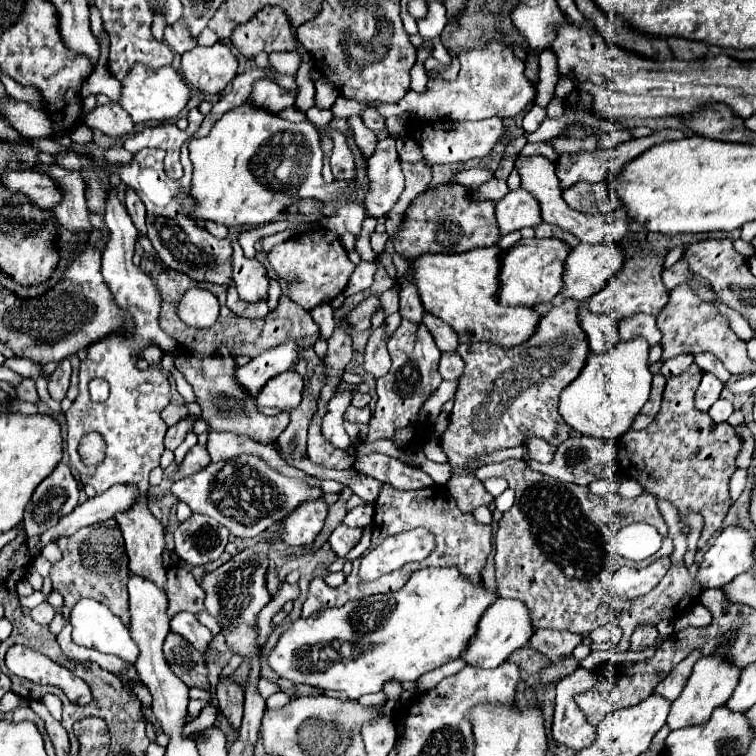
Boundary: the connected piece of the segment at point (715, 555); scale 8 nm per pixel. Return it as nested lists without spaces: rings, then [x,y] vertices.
[[[729,525],[713,539],[699,565],[699,581],[705,587],[721,587],[739,573],[755,565],[755,541],[751,533],[739,525]]]

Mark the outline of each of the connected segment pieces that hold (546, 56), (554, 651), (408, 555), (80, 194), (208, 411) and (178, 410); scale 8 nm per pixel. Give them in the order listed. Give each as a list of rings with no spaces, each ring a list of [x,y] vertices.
[[[545,49],[541,55],[539,55],[539,63],[541,63],[541,81],[537,85],[537,105],[539,107],[547,107],[551,97],[553,97],[553,91],[555,91],[555,83],[559,79],[557,75],[557,59],[553,59],[553,51]]]
[[[535,629],[529,647],[549,655],[551,661],[569,657],[573,649],[581,643],[581,635],[573,635],[569,631],[549,631],[549,629]]]
[[[423,527],[391,535],[379,547],[363,555],[359,576],[364,581],[373,581],[407,561],[423,561],[433,547],[433,533],[425,531]]]
[[[39,163],[37,167],[33,167],[35,171],[41,173],[49,173],[49,177],[55,181],[55,185],[59,187],[61,195],[61,203],[57,207],[53,207],[53,215],[55,219],[69,229],[71,233],[75,231],[89,231],[93,229],[87,217],[87,205],[85,205],[85,183],[79,171],[67,171],[61,169],[57,165],[43,165]]]
[[[177,355],[175,365],[183,373],[187,383],[193,387],[197,403],[203,411],[201,419],[207,421],[211,431],[231,431],[237,435],[247,435],[261,443],[271,443],[289,424],[289,413],[282,412],[275,417],[267,417],[259,413],[255,397],[249,395],[243,387],[237,387],[237,379],[233,379],[233,371],[237,369],[237,363],[233,357],[211,355],[211,357],[195,359],[191,355]]]
[[[169,403],[163,411],[161,411],[161,417],[163,417],[163,421],[171,427],[171,425],[175,425],[177,421],[181,421],[183,417],[187,417],[187,407],[185,405],[177,405],[177,403]]]

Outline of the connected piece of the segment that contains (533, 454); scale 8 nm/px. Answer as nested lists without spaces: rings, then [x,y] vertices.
[[[529,439],[525,445],[529,449],[529,457],[539,463],[549,463],[549,459],[553,459],[553,451],[557,451],[553,445],[549,445],[543,439]]]

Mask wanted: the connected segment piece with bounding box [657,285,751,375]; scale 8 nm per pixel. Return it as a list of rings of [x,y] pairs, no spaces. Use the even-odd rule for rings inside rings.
[[[677,285],[671,291],[669,303],[661,309],[657,315],[657,327],[663,333],[661,345],[663,345],[663,361],[671,359],[681,353],[701,353],[711,351],[717,359],[723,361],[725,369],[733,375],[751,373],[751,359],[747,357],[745,341],[738,339],[737,335],[729,329],[727,319],[723,319],[715,305],[701,301],[687,285]]]

